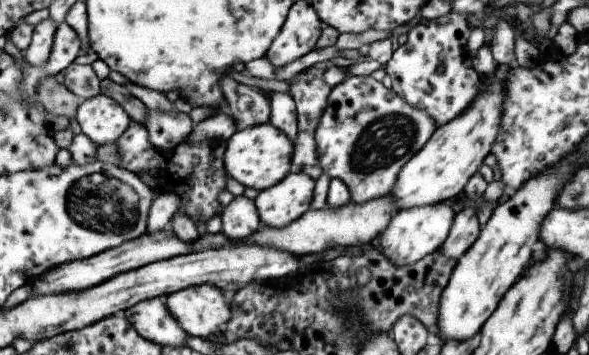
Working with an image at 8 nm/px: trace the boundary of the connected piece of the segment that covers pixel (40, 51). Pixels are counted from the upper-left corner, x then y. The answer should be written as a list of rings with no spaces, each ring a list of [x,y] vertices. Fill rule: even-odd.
[[[50,18],[41,21],[34,26],[32,39],[29,47],[25,49],[24,59],[29,65],[39,67],[43,63],[47,63],[53,47],[53,39],[58,29],[57,23],[54,23]]]

